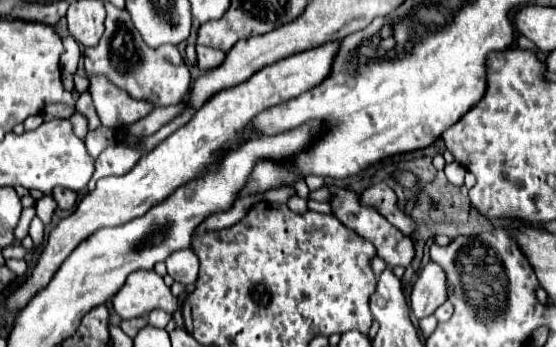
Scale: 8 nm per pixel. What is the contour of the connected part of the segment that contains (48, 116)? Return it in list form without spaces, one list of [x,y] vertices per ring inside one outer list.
[[[48,104],[44,110],[42,110],[42,118],[44,120],[52,120],[52,118],[70,118],[74,114],[72,108],[68,108],[66,104]]]

